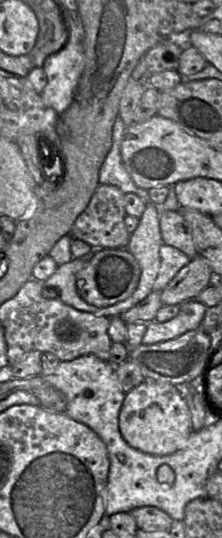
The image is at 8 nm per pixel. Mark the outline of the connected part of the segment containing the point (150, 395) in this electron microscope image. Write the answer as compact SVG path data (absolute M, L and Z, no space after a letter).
M144 380L125 393L119 413L119 430L129 446L143 453L165 456L184 448L192 434L192 424L183 390L170 383Z

